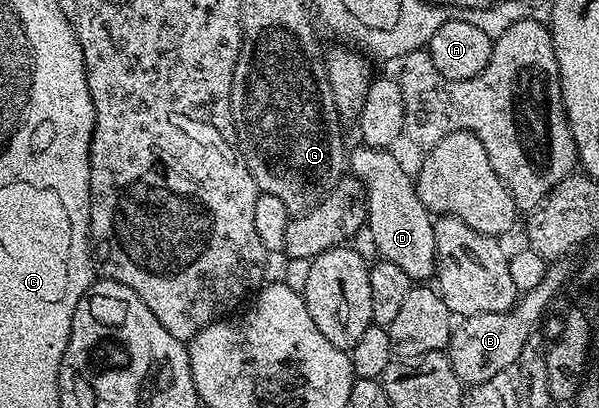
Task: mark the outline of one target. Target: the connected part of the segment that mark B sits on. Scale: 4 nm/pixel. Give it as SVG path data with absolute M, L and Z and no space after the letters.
M570 253L564 258L551 259L542 284L523 291L512 309L506 312L467 315L461 321L464 323L461 326L459 323L453 329L446 353L461 384L467 384L469 387L477 386L490 380L490 376L511 371L519 363L522 348L526 348L529 340L539 331L536 329L539 328L548 305L555 300L556 294L563 292L564 285L571 278L575 279L579 275L581 259L576 257L575 253Z

